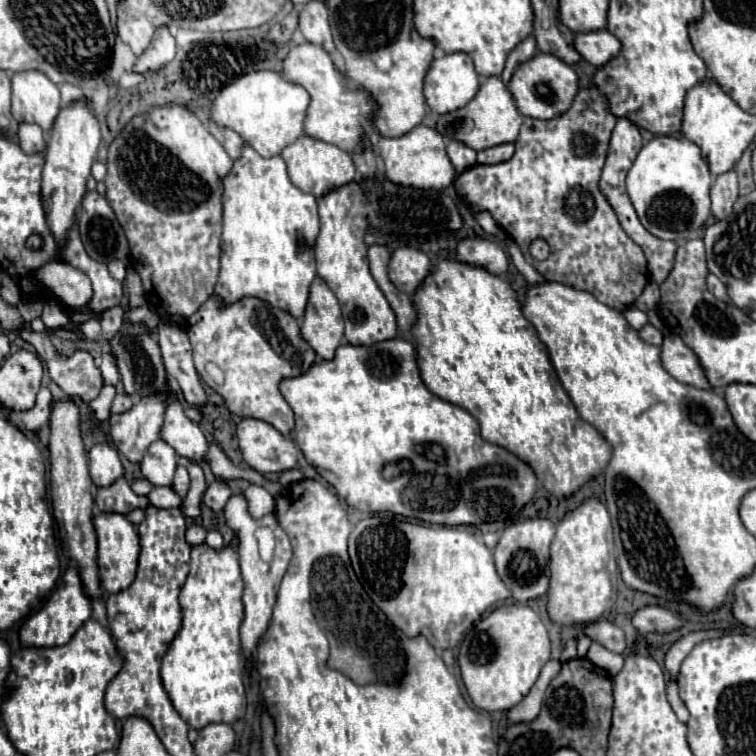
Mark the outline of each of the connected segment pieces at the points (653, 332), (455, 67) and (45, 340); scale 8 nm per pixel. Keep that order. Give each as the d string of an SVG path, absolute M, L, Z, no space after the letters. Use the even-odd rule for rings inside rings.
M647 324L643 330L639 330L639 338L653 344L653 346L661 346L661 342L663 342L663 334L651 324Z
M445 54L433 60L425 76L425 98L433 114L447 114L463 108L479 90L479 76L473 60L463 54Z
M23 328L19 334L23 340L31 342L37 348L39 358L47 364L51 380L65 394L79 396L83 402L91 402L99 396L103 380L97 366L93 364L93 358L87 352L77 350L71 356L63 356L55 350L49 336L43 332L29 332Z

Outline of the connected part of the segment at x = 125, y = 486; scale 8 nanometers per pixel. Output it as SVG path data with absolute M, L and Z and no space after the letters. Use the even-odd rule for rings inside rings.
M119 478L119 482L115 482L115 486L109 486L107 490L97 490L95 504L101 512L129 514L135 508L145 510L149 506L149 498L135 494L131 490L129 482L125 478Z

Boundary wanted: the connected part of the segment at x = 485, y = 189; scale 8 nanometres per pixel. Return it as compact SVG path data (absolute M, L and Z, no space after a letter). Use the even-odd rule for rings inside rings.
M597 88L579 90L573 106L559 118L535 120L527 116L523 120L521 134L515 144L517 148L511 160L495 166L475 164L457 176L453 186L457 190L457 196L465 196L465 200L475 210L489 210L493 214L495 222L517 242L525 260L541 276L553 282L575 286L579 290L587 290L605 306L623 312L633 306L631 302L635 302L647 286L649 272L643 250L625 234L615 210L599 190L599 178L607 158L609 138L615 122L617 116L611 112L607 96L603 96ZM535 238L545 238L551 248L549 258L543 262L537 262L529 254L529 244Z

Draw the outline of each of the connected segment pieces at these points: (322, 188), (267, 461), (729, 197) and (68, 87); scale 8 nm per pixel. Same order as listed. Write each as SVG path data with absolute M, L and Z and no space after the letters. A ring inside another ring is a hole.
M303 134L301 138L297 138L291 146L287 146L283 152L281 152L285 164L287 164L287 170L289 170L289 178L295 186L299 186L303 192L309 192L313 194L315 198L347 184L347 182L353 182L355 180L355 166L353 166L353 158L349 152L337 148L335 144L327 144L323 140L315 140L307 134Z
M245 418L237 426L239 448L245 462L257 472L285 472L297 466L297 446L271 424Z
M729 170L725 174L719 174L713 178L711 184L711 212L713 216L719 218L727 218L727 214L731 214L733 204L737 200L737 174L735 170Z
M63 82L63 84L61 84L61 100L63 100L65 106L67 106L69 102L79 100L81 96L83 96L83 90L81 90L81 88L77 88L77 86L69 84L69 82Z

